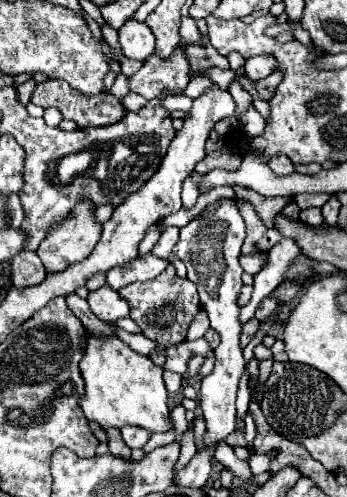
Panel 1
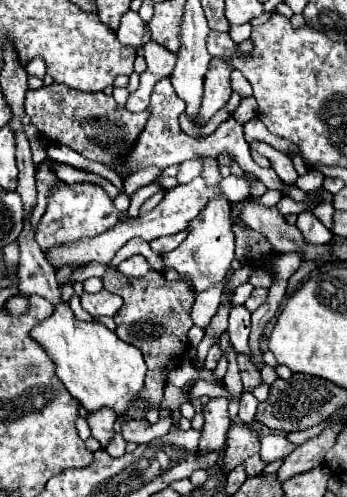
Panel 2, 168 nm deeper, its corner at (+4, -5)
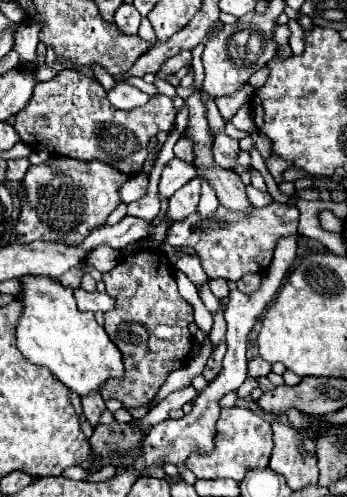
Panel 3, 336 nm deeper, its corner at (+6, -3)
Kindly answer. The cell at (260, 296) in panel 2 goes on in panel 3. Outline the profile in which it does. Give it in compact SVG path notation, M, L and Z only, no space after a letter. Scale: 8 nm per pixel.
M256 273L256 275L244 275L244 279L238 281L238 289L246 295L250 293L256 293L260 289L260 281L262 281L262 275Z

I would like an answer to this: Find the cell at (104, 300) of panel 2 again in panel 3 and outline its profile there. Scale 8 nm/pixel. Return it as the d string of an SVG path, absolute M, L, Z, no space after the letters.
M76 289L74 297L78 301L78 309L80 311L90 311L90 313L96 313L96 311L106 313L106 311L114 309L114 305L116 305L116 301L108 293L100 293L100 291L88 293L84 289Z

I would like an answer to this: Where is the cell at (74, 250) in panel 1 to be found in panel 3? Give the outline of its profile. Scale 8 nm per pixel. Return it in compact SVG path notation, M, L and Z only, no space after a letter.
M54 157L44 165L30 165L22 183L28 189L28 203L22 205L16 235L20 243L32 241L56 241L64 245L82 243L88 231L106 223L108 215L118 207L118 189L128 175L98 163L98 161L74 161L66 157Z

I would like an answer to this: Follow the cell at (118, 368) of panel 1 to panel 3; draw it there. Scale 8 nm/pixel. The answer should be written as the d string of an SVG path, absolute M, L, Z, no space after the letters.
M20 277L22 293L18 299L24 303L24 315L16 327L18 349L34 365L46 367L68 389L80 397L100 391L110 377L124 377L124 361L120 349L110 341L104 327L100 327L92 313L82 313L76 307L72 289L48 277Z

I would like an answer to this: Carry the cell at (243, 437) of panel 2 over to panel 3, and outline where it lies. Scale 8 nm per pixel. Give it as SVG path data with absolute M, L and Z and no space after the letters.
M230 407L222 409L220 419L216 423L216 443L214 451L208 455L192 455L188 461L188 469L198 479L220 479L230 477L234 481L242 481L244 475L254 467L268 467L274 439L272 439L270 421L246 407Z

